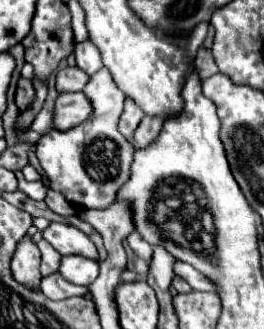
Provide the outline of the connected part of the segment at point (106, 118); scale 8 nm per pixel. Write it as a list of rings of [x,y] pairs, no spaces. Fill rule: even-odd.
[[[105,67],[89,79],[83,93],[91,99],[93,115],[69,131],[43,135],[35,145],[35,155],[49,177],[49,187],[63,193],[71,205],[79,209],[105,209],[117,201],[117,189],[129,181],[135,147],[117,131],[125,95],[113,85],[113,77],[109,77]]]

